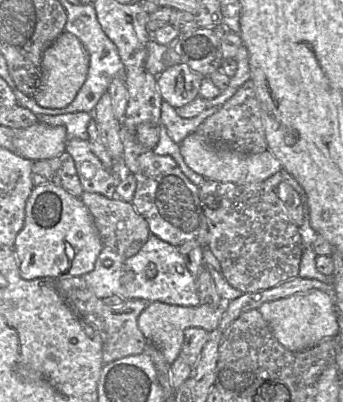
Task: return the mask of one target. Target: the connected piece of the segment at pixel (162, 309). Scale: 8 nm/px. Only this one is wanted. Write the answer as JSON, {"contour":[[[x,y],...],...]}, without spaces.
{"contour":[[[162,302],[147,303],[137,319],[137,325],[147,341],[156,346],[170,365],[180,355],[184,331],[190,327],[202,328],[209,333],[217,329],[224,313],[224,306],[213,308],[200,304],[195,307],[169,305]]]}

